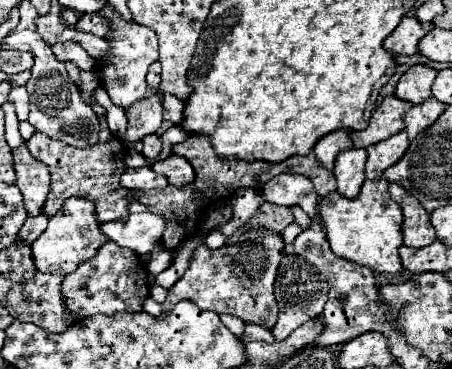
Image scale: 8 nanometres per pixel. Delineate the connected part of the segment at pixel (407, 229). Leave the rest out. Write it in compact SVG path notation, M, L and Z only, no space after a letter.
M397 183L389 185L389 193L393 201L401 205L403 211L403 225L401 225L403 245L413 249L431 245L435 241L435 231L429 223L429 213L421 207L421 203L417 203L417 199Z

